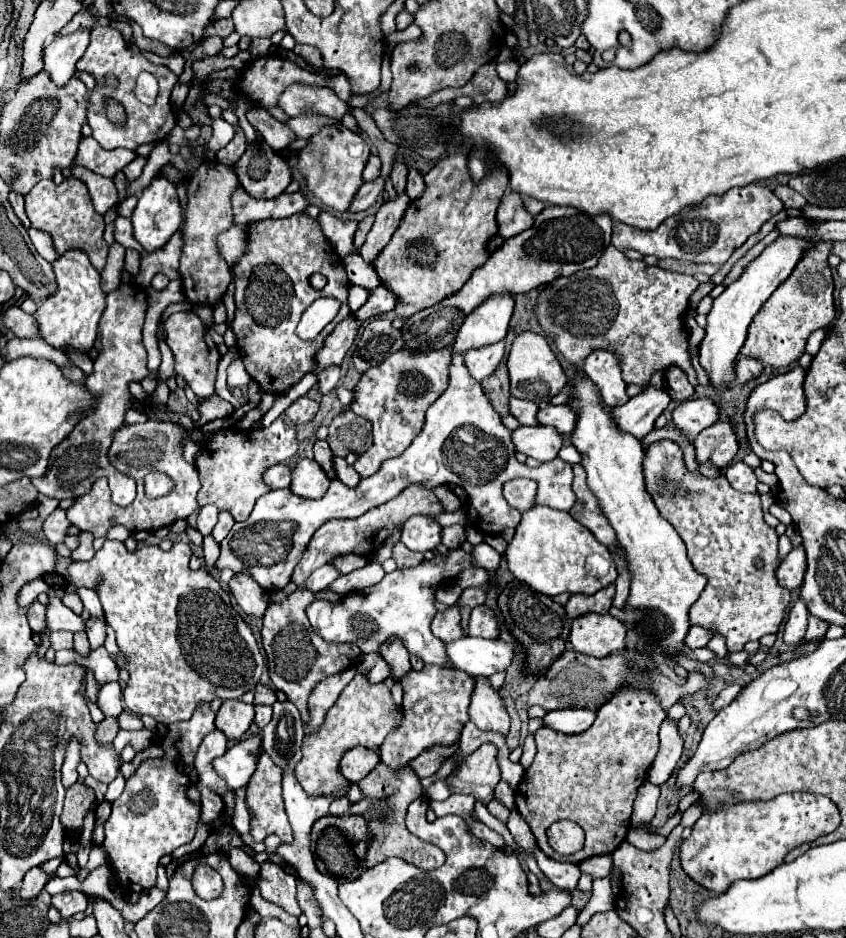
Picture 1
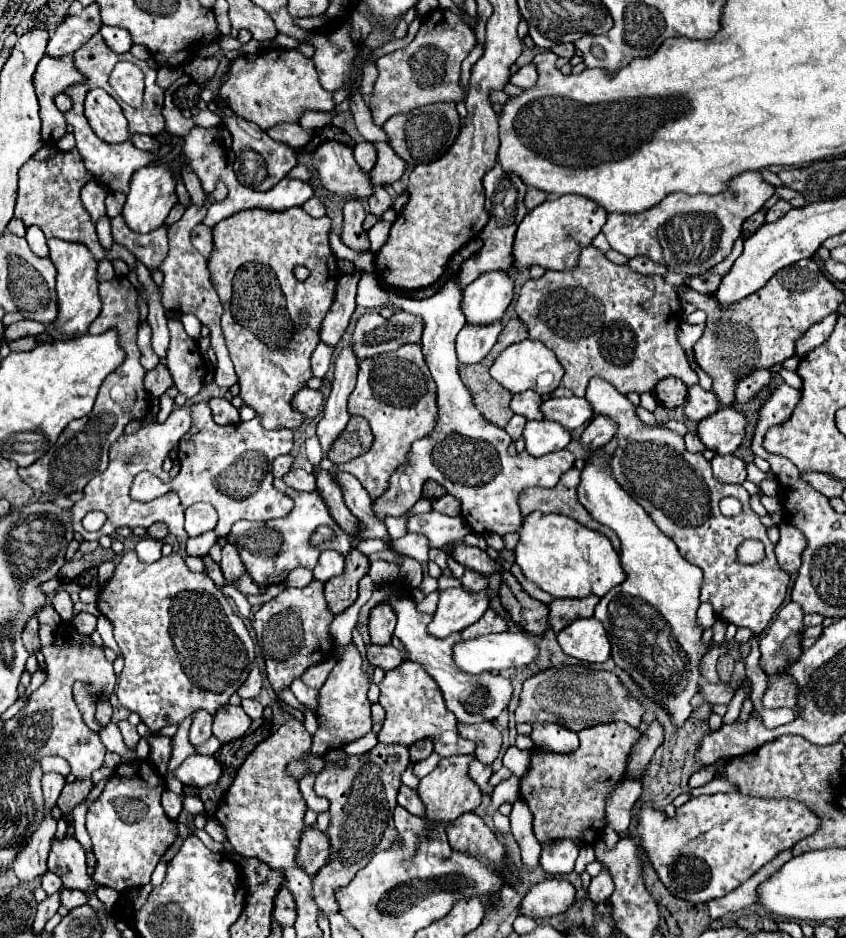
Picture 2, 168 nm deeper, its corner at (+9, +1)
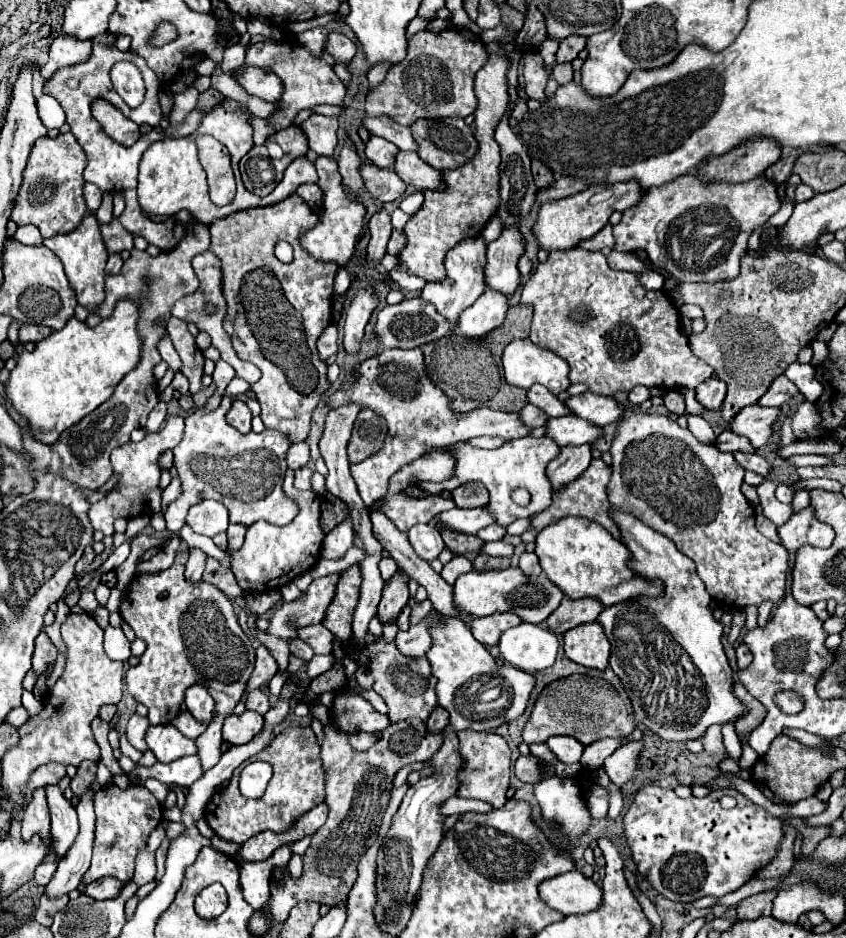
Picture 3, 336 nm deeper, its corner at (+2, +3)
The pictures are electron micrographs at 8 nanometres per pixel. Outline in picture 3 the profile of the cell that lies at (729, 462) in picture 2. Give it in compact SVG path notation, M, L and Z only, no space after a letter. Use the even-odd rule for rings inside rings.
M735 451L733 457L735 457L735 461L737 461L743 469L755 471L755 473L759 473L759 475L763 475L763 477L769 475L771 465L769 465L761 455L755 455L755 453L739 453L739 451Z

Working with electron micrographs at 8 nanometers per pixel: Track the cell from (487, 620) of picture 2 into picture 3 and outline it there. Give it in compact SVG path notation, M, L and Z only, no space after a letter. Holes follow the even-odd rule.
M493 613L489 617L473 619L471 631L479 643L493 647L493 645L497 645L503 631L517 627L517 625L521 625L521 619L515 613Z

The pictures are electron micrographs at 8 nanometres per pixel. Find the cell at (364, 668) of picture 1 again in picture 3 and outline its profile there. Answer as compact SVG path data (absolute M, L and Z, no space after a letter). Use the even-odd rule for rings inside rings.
M433 611L421 623L411 625L409 631L399 631L395 637L395 645L399 653L411 655L411 657L423 657L425 651L429 651L431 647L431 635L427 629L429 629L429 623L433 623L433 619L439 619L437 611Z

